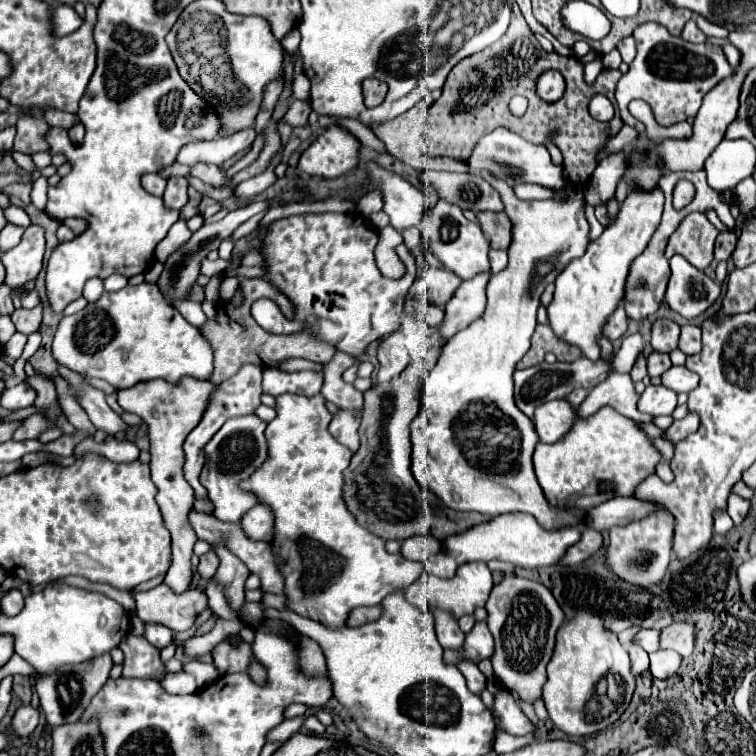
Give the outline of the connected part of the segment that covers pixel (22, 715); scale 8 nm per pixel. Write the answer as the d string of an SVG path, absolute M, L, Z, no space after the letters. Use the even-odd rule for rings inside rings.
M20 707L12 719L14 735L30 735L40 723L40 711L36 707Z

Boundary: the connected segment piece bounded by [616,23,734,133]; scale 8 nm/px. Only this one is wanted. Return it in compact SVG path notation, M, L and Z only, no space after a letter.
M658 23L640 25L634 31L634 39L638 55L632 61L632 69L626 75L622 75L622 79L616 85L616 101L622 121L634 127L638 133L644 133L644 125L628 113L628 103L632 99L644 99L646 103L650 103L654 117L660 125L672 125L678 121L686 121L688 117L696 117L702 105L702 97L712 87L716 87L716 83L734 75L734 69L726 61L722 47L710 43L694 45L682 41L680 37L674 37Z

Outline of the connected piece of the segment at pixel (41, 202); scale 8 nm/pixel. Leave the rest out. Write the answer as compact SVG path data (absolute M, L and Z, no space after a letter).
M40 177L40 179L34 181L30 197L32 197L32 205L36 209L42 211L46 207L46 201L48 201L48 179L46 177Z

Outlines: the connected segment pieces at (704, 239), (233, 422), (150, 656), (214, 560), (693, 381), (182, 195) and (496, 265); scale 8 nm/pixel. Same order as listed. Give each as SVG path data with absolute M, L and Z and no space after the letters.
M690 213L672 233L664 255L666 259L672 255L682 255L694 267L704 271L714 259L714 243L718 233L720 231L706 219L704 213Z
M244 415L228 419L220 431L206 443L206 463L202 467L200 483L206 487L210 501L214 503L214 515L220 521L240 521L250 507L258 505L254 495L244 493L240 483L248 479L266 459L268 459L268 443L266 443L266 423L258 415Z
M126 637L120 643L124 651L124 671L122 677L128 679L164 679L168 669L160 661L160 651L152 647L144 637Z
M208 551L206 555L200 557L200 565L198 565L198 573L206 579L214 577L214 571L218 571L218 555L214 555L214 551Z
M670 367L662 375L664 387L676 391L676 393L690 393L694 387L698 387L698 375L688 371L686 367Z
M170 177L168 185L166 185L166 191L164 191L164 203L172 209L180 209L188 201L186 189L188 189L188 179L186 177Z
M490 251L490 267L492 267L492 273L498 273L498 271L506 269L506 263L508 263L506 251Z

